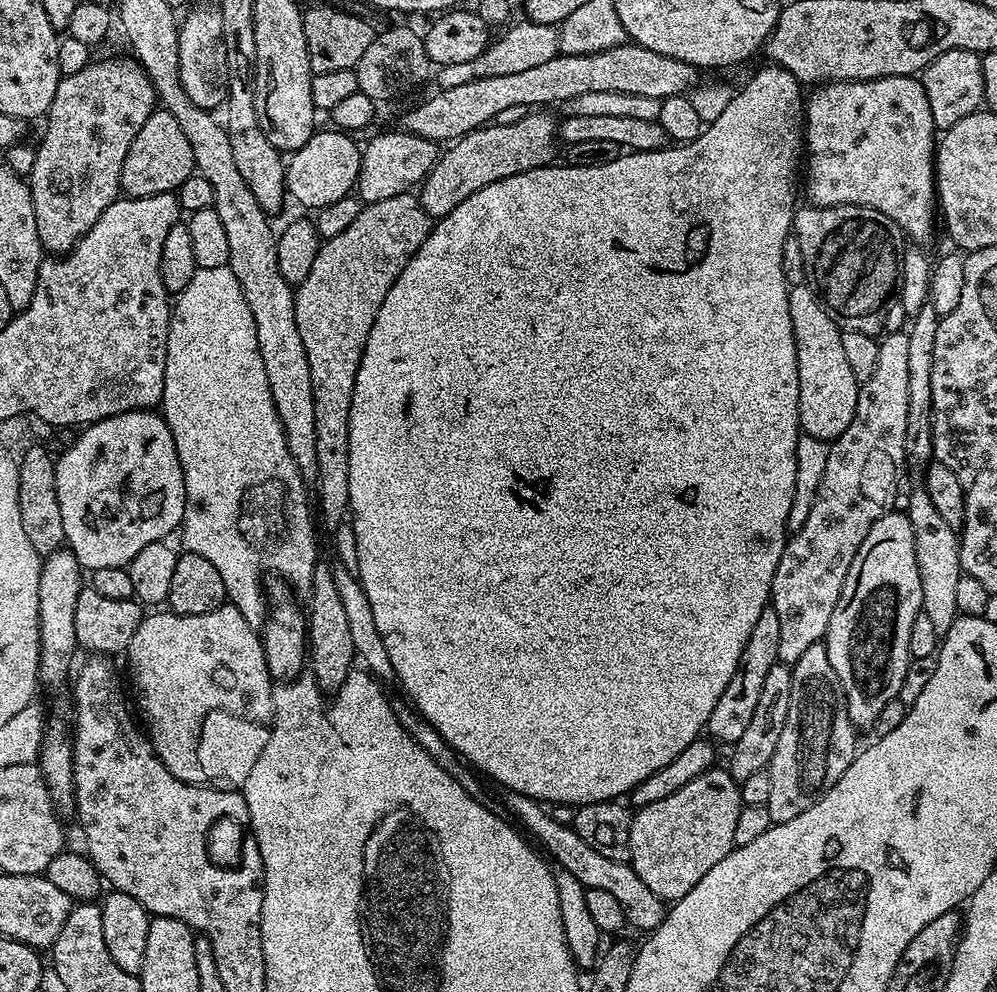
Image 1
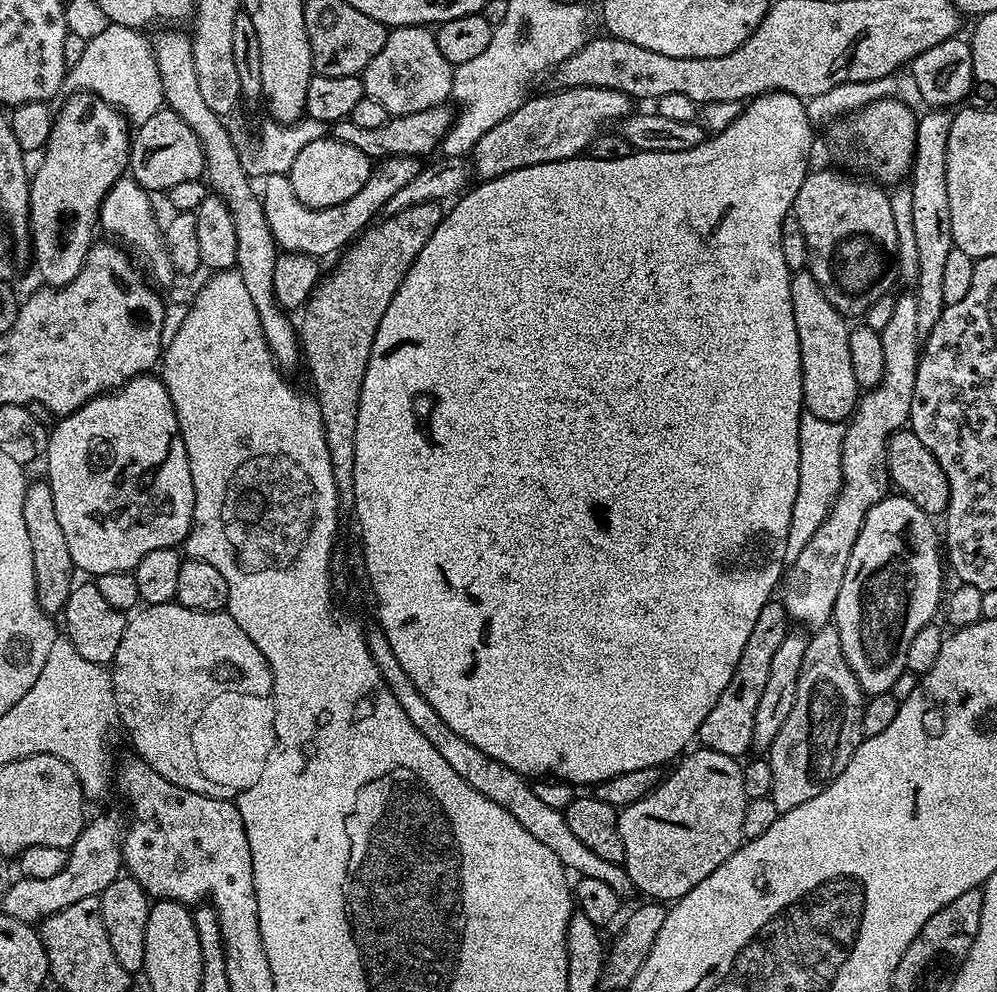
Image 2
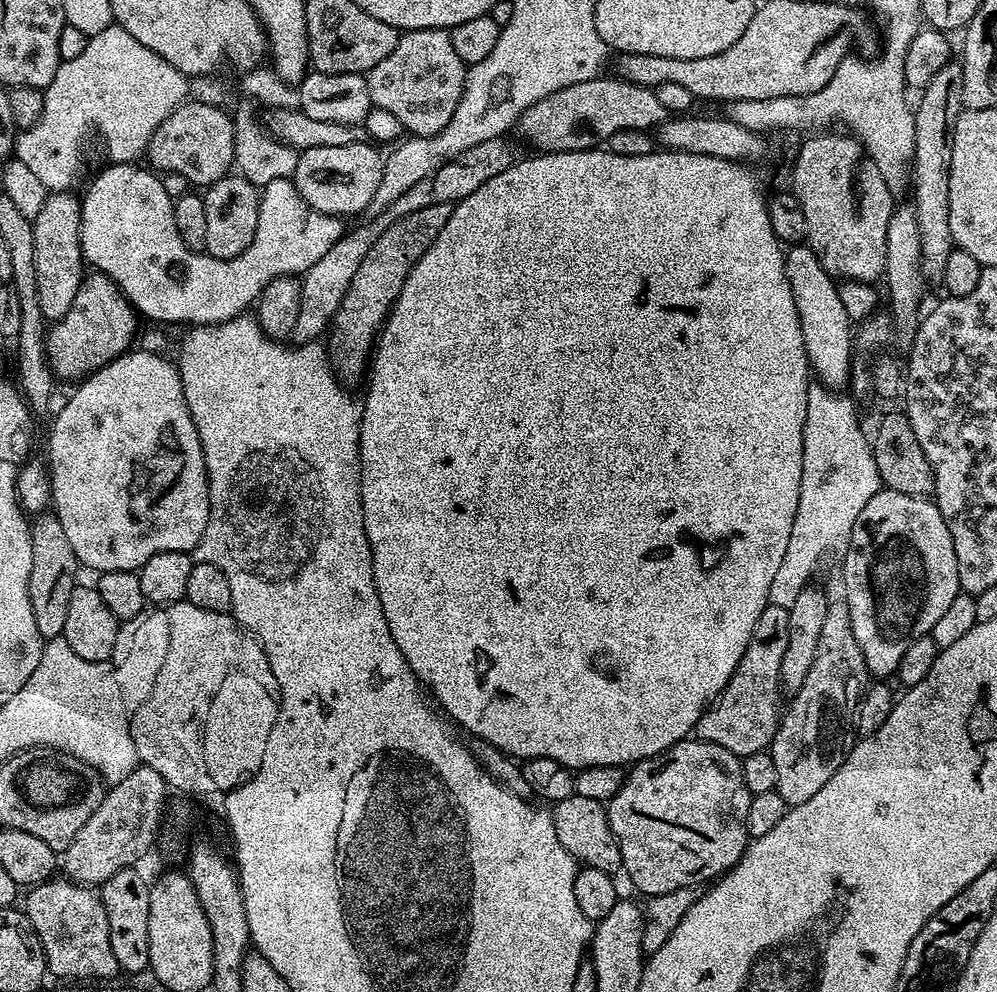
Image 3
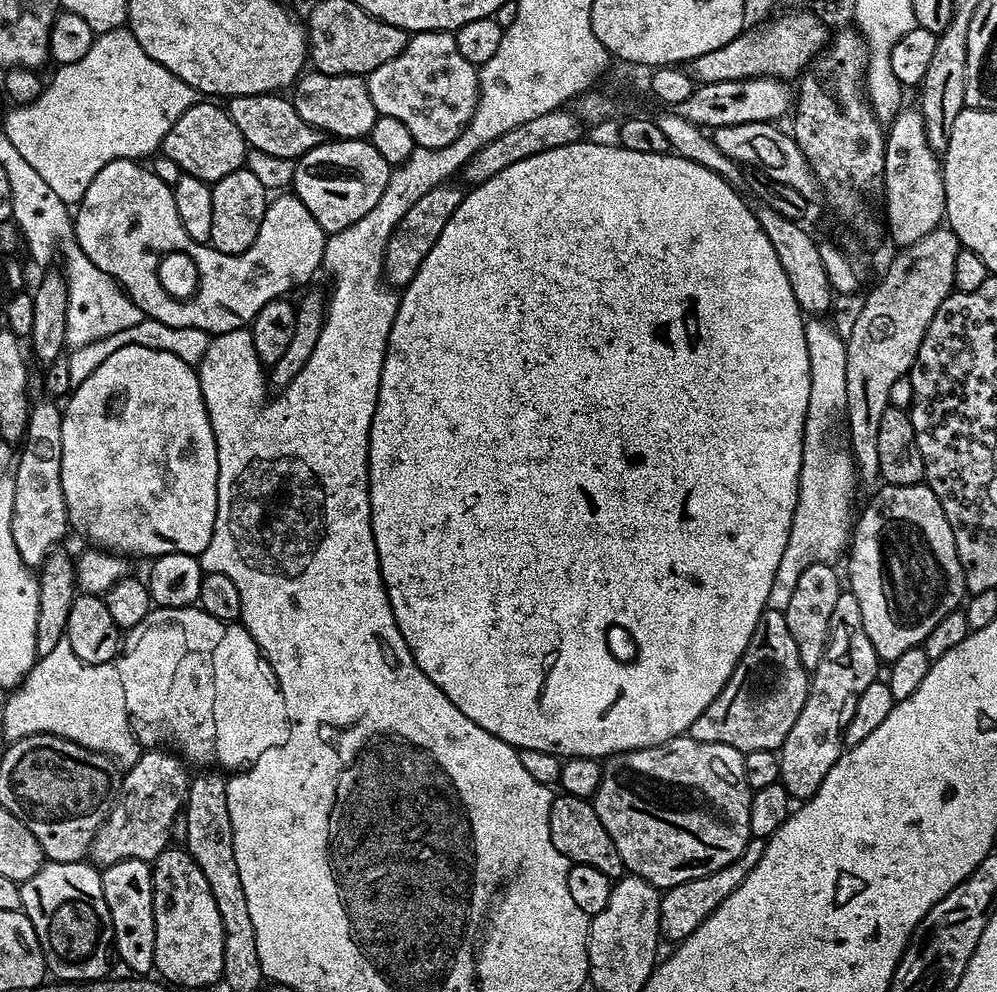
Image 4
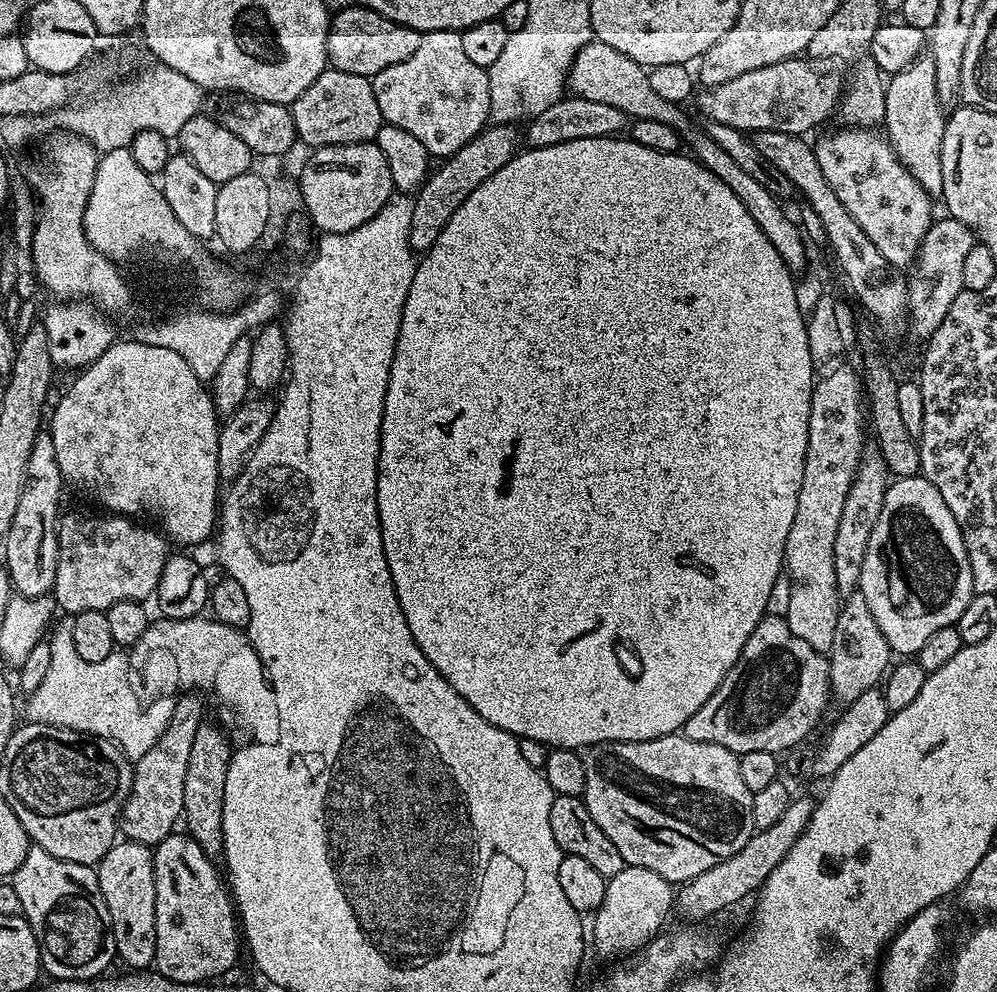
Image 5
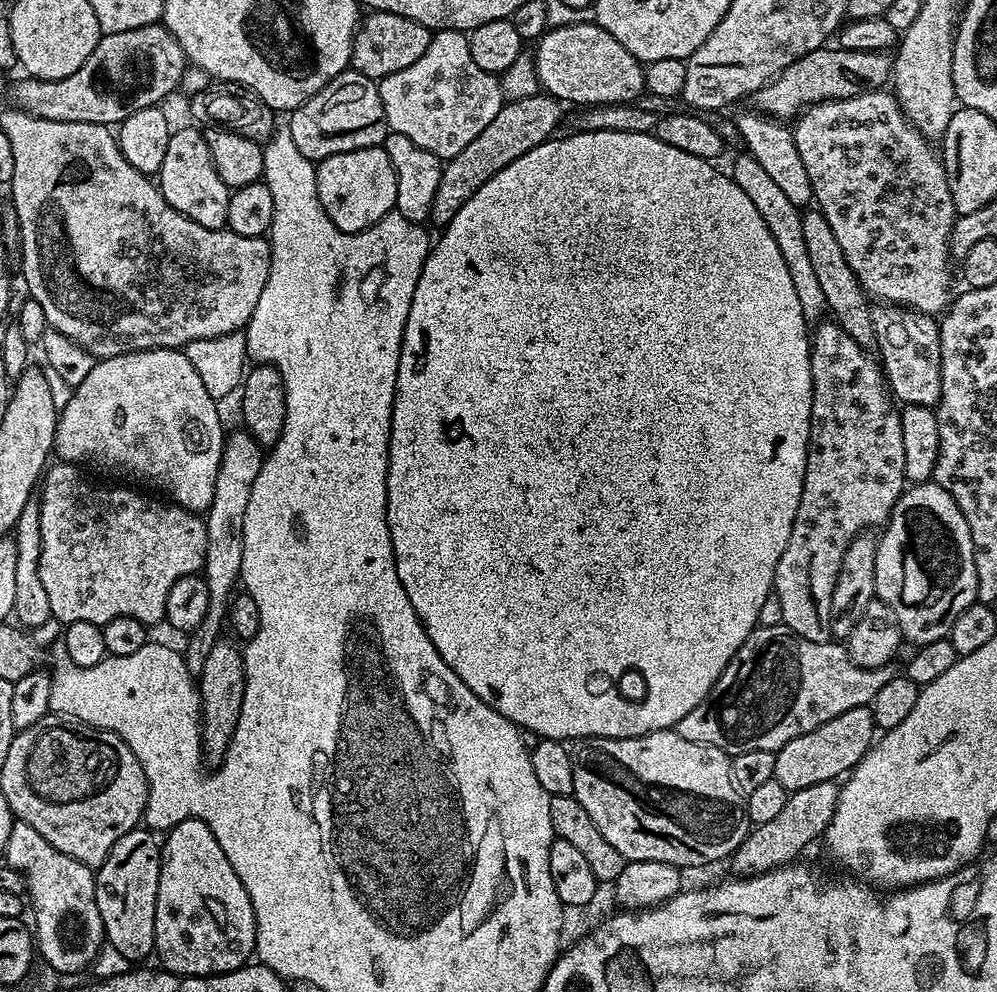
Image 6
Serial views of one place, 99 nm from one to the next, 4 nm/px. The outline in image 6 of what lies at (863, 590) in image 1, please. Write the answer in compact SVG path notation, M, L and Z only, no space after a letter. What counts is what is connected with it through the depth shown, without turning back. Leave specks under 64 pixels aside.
M935 482L927 484L911 485L905 492L900 495L898 502L894 506L894 510L890 514L888 523L883 525L882 531L879 533L876 542L876 557L874 558L874 582L876 583L875 599L878 599L887 606L894 614L894 618L900 627L901 637L905 641L908 640L912 646L929 644L935 640L943 640L951 633L954 626L954 618L958 618L958 614L962 614L962 610L966 610L966 606L977 603L976 587L978 586L978 574L974 566L974 542L970 538L970 526L966 526L966 518L962 514L962 510L958 510L958 502L954 502L954 498L946 490L942 490L942 486Z

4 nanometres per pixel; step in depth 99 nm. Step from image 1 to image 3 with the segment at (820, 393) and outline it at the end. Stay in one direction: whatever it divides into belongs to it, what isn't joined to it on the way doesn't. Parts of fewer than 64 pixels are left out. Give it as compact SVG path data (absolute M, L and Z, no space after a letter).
M801 242L789 247L784 254L784 269L790 282L790 294L794 294L794 306L798 310L798 322L802 326L808 363L815 379L824 387L844 390L849 387L854 371L854 324L839 297L837 281L818 262L814 250Z

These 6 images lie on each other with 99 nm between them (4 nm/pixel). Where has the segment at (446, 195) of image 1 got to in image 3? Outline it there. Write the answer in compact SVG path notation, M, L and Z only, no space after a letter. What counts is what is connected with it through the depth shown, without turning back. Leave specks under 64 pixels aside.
M601 74L592 80L566 86L542 102L534 102L518 121L518 132L532 139L537 153L584 152L588 148L603 145L618 130L655 130L670 113L658 94L646 86L631 84L615 75Z

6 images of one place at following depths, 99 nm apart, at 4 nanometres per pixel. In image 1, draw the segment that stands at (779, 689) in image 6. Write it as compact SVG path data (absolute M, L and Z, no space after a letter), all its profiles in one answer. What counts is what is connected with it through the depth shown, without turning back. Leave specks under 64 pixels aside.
M770 606L766 607L762 610L762 614L758 614L754 630L750 630L750 638L742 650L742 658L738 658L738 670L734 670L734 678L730 678L726 690L722 690L722 698L718 698L718 703L708 719L706 732L713 741L721 740L725 746L731 746L738 742L738 738L742 738L755 708L758 707L758 698L762 695L766 673L769 672L770 666L774 666L780 659L778 637L778 614L774 614Z

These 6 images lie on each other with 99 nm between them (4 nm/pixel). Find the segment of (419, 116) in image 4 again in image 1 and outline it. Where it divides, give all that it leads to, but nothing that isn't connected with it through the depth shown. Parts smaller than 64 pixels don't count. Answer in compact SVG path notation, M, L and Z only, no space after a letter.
M388 28L377 31L374 42L358 58L354 69L361 92L365 92L371 100L396 100L407 92L423 86L434 76L432 59L426 54L423 35L412 28Z

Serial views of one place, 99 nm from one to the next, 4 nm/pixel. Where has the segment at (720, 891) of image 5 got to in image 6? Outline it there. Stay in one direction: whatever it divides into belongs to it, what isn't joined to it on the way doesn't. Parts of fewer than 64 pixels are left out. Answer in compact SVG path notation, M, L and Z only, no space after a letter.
M827 780L818 782L818 786L806 786L806 790L791 793L786 806L782 806L781 812L774 819L765 824L755 825L747 838L737 846L730 857L731 875L736 878L757 876L793 863L803 848L810 847L815 840L817 843L823 837L828 823L832 821L832 811L836 808L840 789L841 785L837 781Z

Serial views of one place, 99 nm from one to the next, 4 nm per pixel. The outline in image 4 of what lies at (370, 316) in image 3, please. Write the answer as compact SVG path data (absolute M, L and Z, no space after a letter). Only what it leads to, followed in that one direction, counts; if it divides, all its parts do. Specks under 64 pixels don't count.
M445 182L426 190L426 194L422 194L422 198L418 198L418 202L414 202L414 206L406 210L402 222L398 222L394 234L390 234L390 242L386 246L384 274L389 285L406 285L414 278L414 274L418 274L422 258L426 258L434 242L438 242L438 234L442 234L446 222L450 222L450 214L454 214L454 210L458 210L458 206L464 201L464 193L465 189L459 188L456 182Z

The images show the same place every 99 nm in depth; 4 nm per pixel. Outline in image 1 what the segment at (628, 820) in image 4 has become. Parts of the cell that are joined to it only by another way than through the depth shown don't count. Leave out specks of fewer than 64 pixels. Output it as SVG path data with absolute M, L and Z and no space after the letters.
M724 766L710 767L670 797L641 807L630 826L633 870L663 901L682 899L736 847L734 829L741 807L740 784Z

